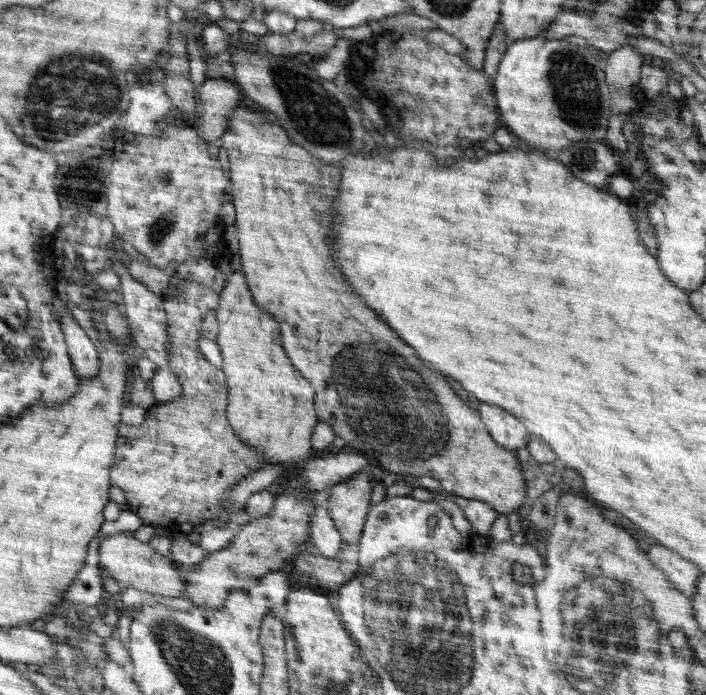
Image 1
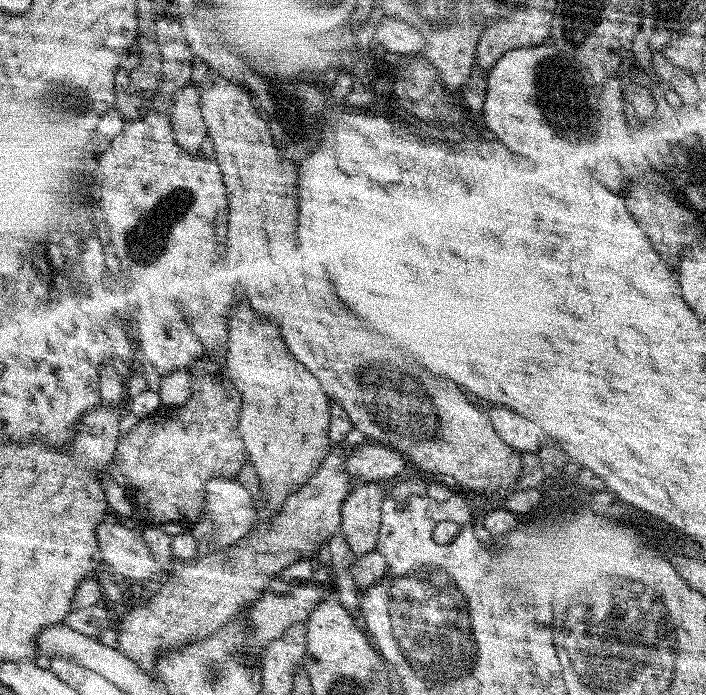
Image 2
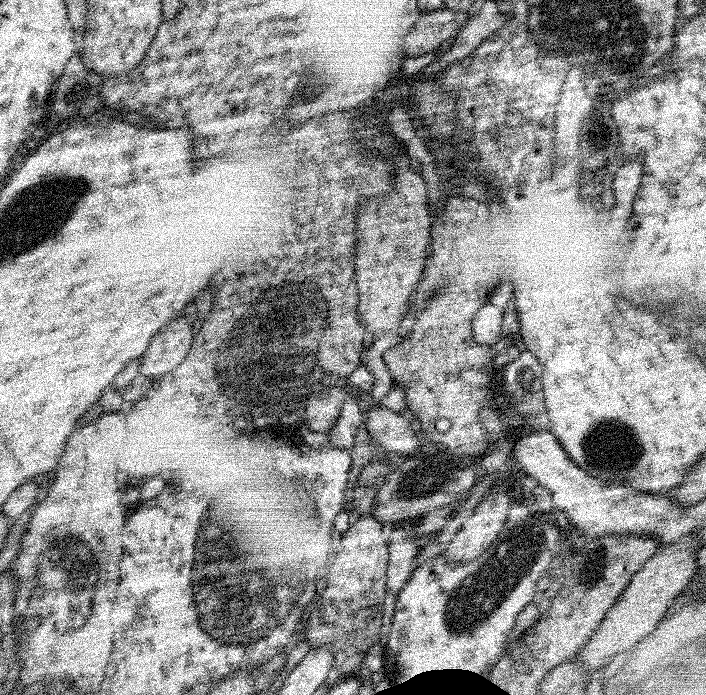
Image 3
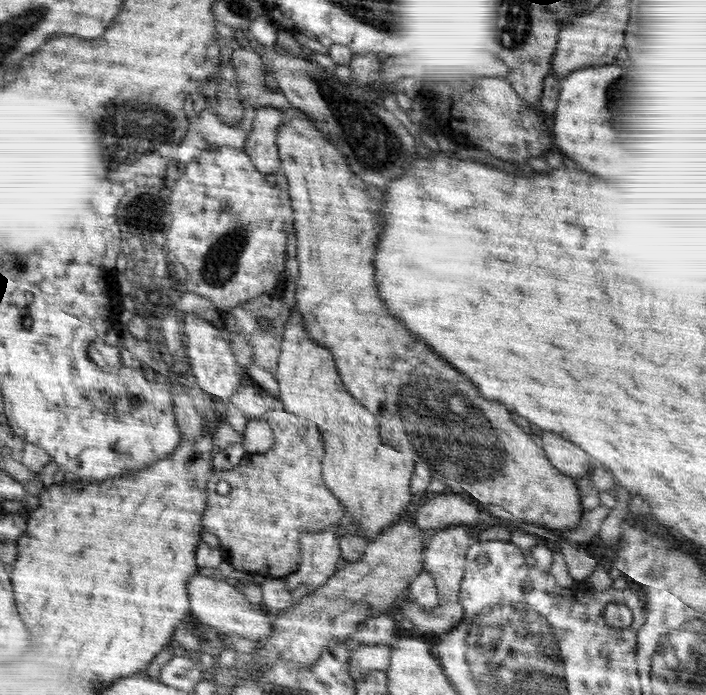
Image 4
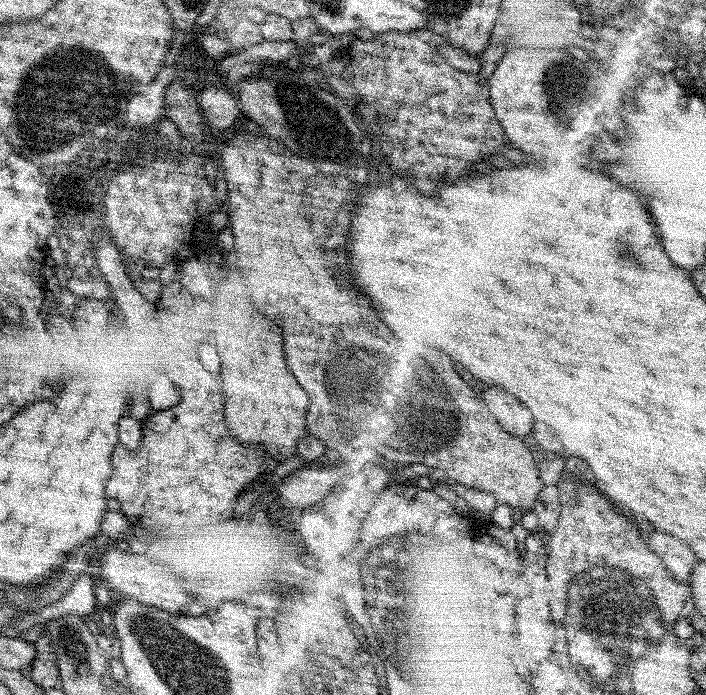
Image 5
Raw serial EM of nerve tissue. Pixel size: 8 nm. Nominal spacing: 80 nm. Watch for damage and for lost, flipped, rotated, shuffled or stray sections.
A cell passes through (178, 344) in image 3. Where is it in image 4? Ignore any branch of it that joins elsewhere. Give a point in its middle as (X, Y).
(569, 460)

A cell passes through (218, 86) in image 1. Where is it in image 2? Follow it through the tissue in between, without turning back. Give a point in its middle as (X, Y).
(190, 130)

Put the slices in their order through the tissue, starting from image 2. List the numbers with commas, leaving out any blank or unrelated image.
2, 4, 1, 5, 3

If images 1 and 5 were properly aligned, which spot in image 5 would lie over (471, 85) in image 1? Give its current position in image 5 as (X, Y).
(465, 95)

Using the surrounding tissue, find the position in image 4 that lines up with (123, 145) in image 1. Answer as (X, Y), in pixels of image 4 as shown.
(183, 175)

